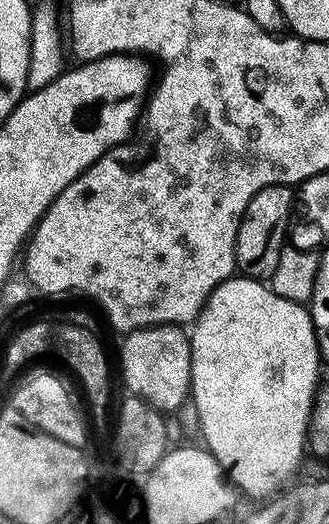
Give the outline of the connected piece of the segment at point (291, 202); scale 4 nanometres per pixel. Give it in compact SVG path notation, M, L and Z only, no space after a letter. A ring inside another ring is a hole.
M292 186L269 187L255 195L247 207L237 240L237 270L242 276L262 283L270 282L274 277L282 251L287 246L295 204L296 192Z

